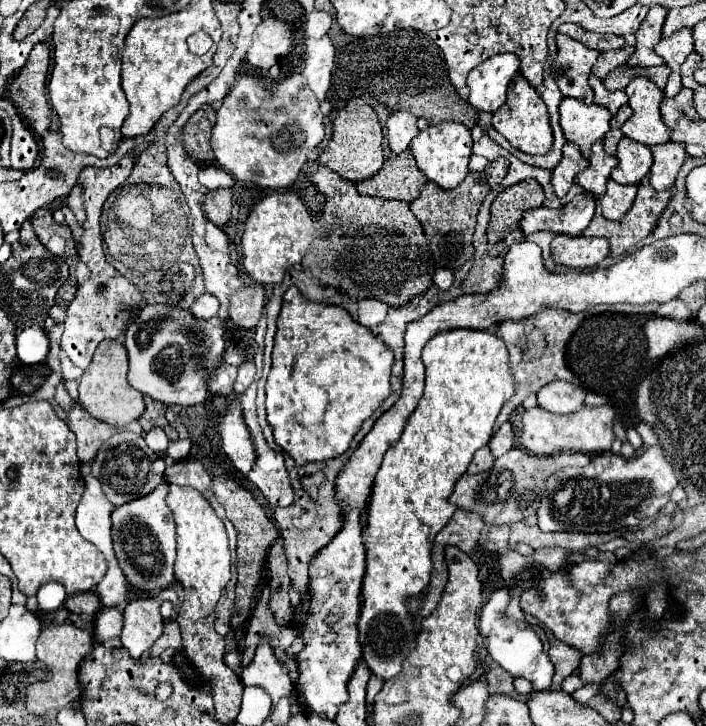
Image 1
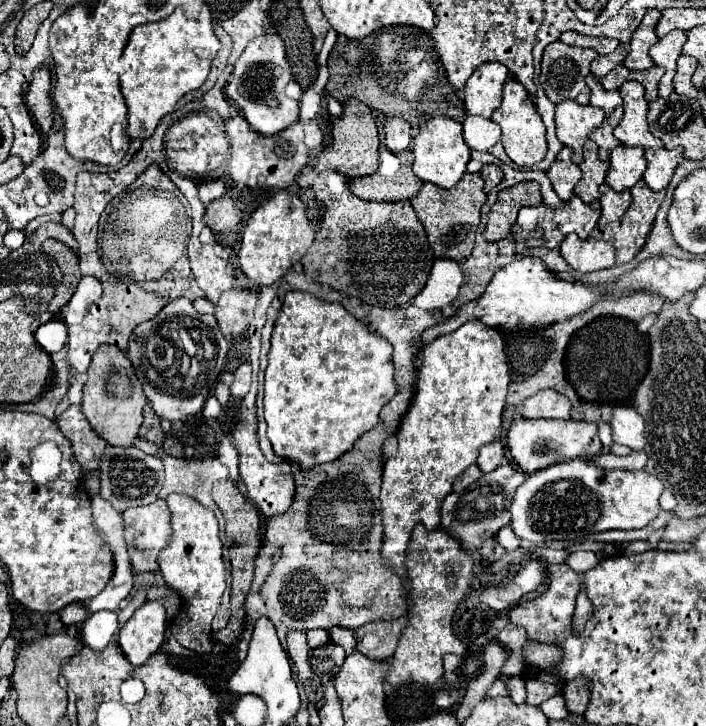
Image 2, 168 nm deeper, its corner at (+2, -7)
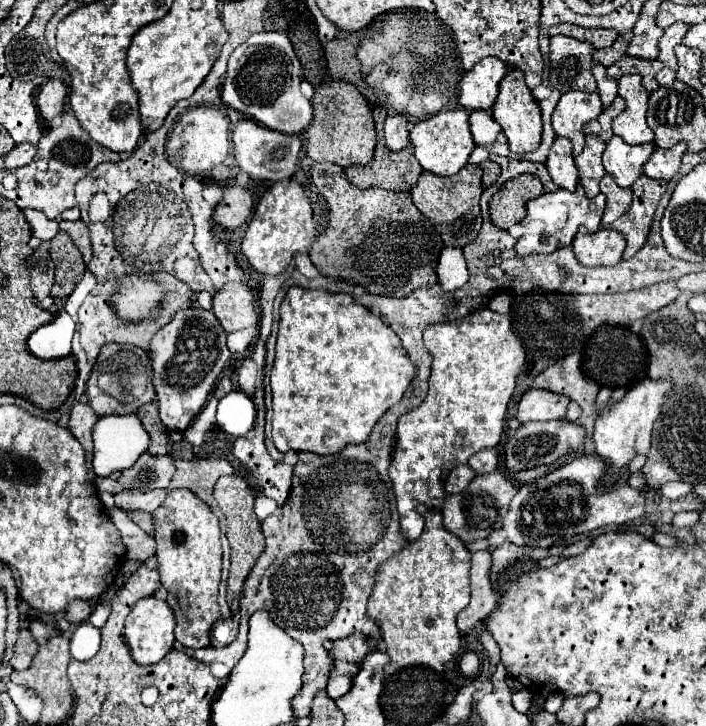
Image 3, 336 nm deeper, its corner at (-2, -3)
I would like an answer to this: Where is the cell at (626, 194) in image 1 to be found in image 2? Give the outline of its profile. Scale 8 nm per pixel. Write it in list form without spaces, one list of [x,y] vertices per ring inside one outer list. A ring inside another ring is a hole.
[[[601,184],[599,190],[601,190],[601,218],[599,218],[599,224],[609,224],[609,222],[619,220],[631,204],[629,190],[615,192],[607,184]]]

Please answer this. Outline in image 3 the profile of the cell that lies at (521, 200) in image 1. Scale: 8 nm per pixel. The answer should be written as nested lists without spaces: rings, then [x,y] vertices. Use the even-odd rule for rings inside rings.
[[[521,174],[505,182],[489,202],[493,224],[507,230],[509,226],[521,222],[525,218],[527,202],[541,194],[543,194],[541,180],[533,174]]]

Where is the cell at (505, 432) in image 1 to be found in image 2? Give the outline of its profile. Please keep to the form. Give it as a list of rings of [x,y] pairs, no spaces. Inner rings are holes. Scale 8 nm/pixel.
[[[493,440],[493,442],[479,448],[477,464],[479,464],[481,472],[491,472],[497,466],[501,466],[503,462],[505,462],[505,448],[499,440]]]

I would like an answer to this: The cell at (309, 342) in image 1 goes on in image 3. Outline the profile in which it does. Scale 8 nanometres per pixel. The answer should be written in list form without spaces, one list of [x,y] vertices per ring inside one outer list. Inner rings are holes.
[[[289,288],[281,302],[281,322],[277,354],[271,370],[273,390],[273,442],[279,452],[307,450],[315,454],[337,454],[347,444],[365,442],[375,422],[395,406],[411,380],[417,366],[401,346],[397,334],[371,310],[355,304],[349,294],[331,294],[327,290]]]

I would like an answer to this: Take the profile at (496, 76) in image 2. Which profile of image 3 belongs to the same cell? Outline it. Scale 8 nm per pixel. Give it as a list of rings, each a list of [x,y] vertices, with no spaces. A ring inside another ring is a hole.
[[[483,58],[461,80],[459,104],[465,110],[485,110],[499,94],[499,82],[507,74],[507,64],[497,58]]]

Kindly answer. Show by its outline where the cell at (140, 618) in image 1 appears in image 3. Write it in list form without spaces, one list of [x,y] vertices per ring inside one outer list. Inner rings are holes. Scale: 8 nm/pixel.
[[[155,596],[137,600],[137,604],[133,606],[133,610],[129,612],[129,616],[125,620],[125,640],[129,644],[131,658],[141,666],[157,664],[175,644],[173,630],[175,630],[175,616],[165,600],[159,600]],[[149,634],[153,634],[153,636],[149,636]],[[155,634],[161,634],[161,640]]]

